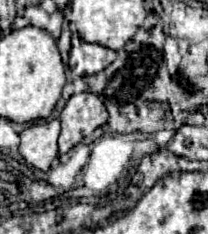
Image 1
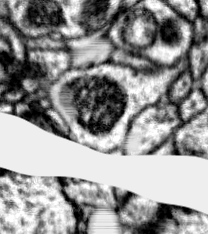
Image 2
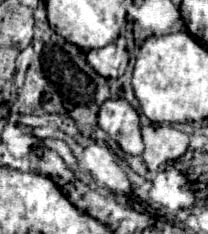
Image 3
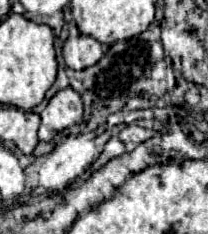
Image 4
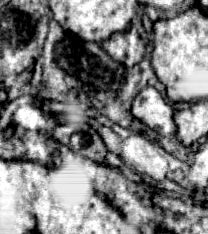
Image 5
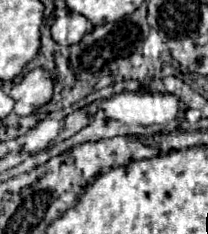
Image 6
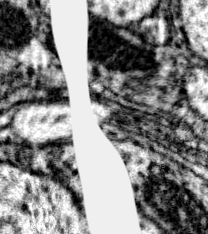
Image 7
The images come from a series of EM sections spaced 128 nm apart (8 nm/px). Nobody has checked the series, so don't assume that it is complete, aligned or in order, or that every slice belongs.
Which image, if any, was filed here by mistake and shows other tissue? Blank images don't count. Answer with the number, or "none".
2

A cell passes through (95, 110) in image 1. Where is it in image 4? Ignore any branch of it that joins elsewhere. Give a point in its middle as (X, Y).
(66, 109)

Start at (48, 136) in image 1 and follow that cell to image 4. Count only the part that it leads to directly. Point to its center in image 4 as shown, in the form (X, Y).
(16, 125)

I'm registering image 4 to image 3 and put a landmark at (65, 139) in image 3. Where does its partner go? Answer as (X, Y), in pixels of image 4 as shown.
(119, 138)

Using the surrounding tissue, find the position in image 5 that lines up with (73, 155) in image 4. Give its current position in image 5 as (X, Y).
(134, 155)

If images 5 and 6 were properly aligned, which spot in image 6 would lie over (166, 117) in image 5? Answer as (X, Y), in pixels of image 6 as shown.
(25, 101)

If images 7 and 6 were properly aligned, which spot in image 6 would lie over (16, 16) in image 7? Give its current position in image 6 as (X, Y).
(170, 4)

